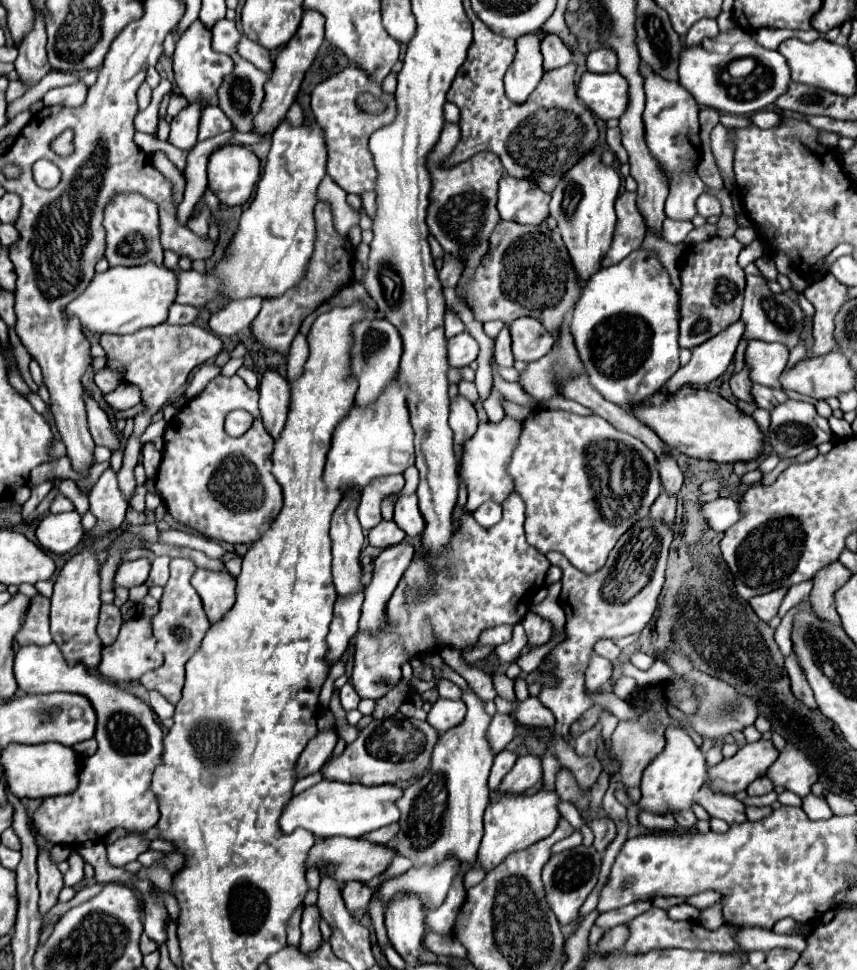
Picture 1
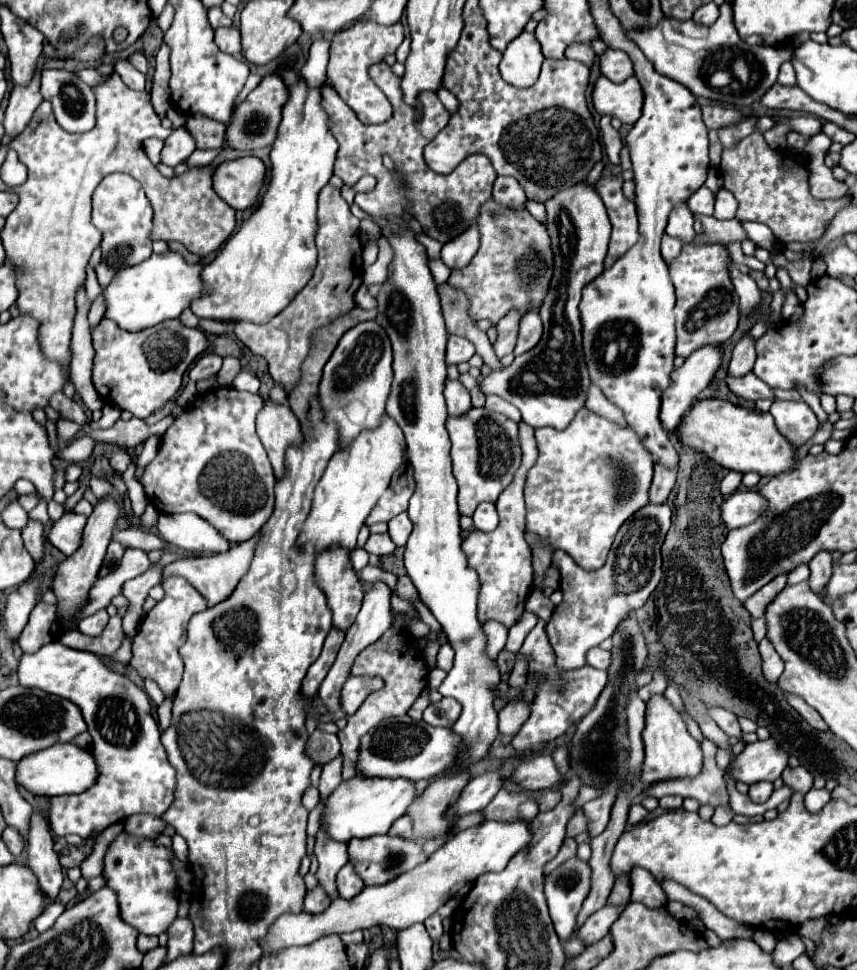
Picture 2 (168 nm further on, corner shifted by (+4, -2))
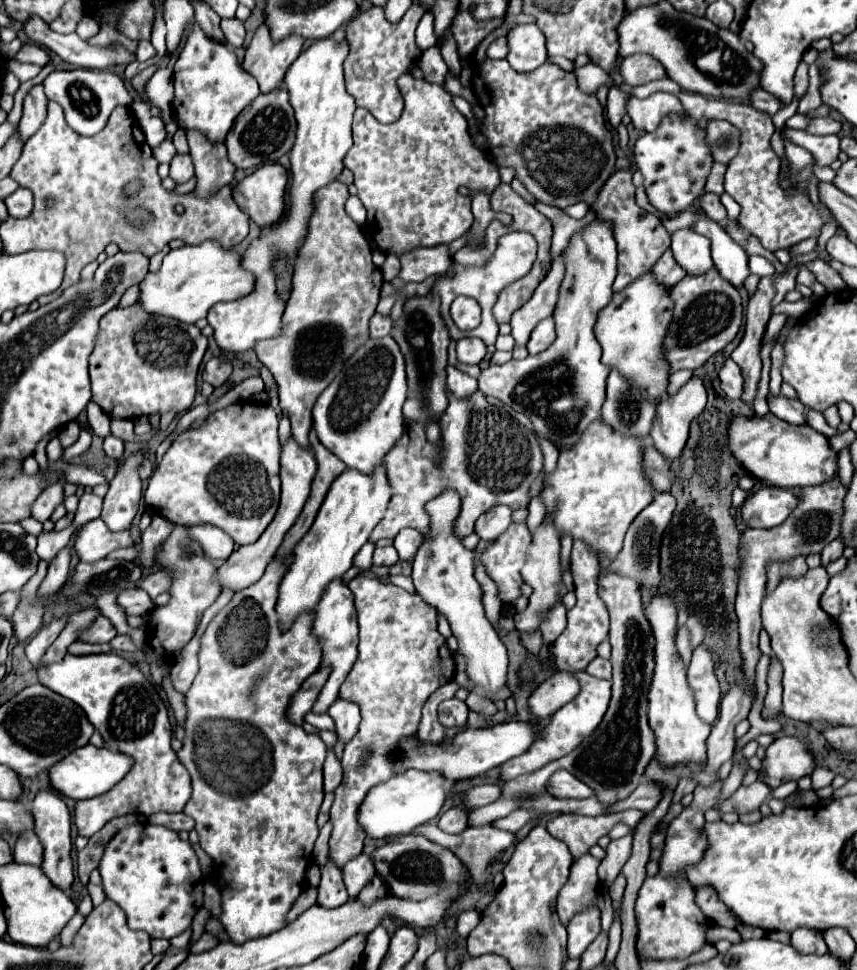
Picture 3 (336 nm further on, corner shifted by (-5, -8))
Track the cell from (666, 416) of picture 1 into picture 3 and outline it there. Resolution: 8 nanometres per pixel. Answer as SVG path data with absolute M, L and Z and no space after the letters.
M773 414L763 418L733 418L729 426L729 448L737 460L767 486L805 488L833 480L839 472L837 452L829 446L829 438L807 424L785 424Z

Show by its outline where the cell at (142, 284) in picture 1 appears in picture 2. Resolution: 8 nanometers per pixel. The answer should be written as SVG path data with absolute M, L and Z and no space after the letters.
M176 252L152 254L146 262L120 270L112 282L102 288L104 296L104 318L116 322L122 330L136 332L146 330L148 326L156 326L164 320L178 318L184 308L190 306L194 298L202 292L200 280L202 264L186 264L186 260Z

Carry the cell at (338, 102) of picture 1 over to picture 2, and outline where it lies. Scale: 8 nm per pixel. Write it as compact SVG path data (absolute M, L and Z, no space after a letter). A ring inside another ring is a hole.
M386 62L372 64L370 78L386 94L386 98L390 100L390 104L394 108L392 118L382 124L376 124L376 126L362 124L356 118L356 114L344 104L344 100L336 94L334 86L330 86L330 82L324 82L320 86L320 92L322 92L320 104L324 104L324 110L330 120L332 136L340 144L336 164L334 164L334 174L340 176L342 182L350 188L364 174L370 174L378 180L376 188L370 190L368 194L356 194L354 202L366 214L380 216L380 218L390 216L390 214L400 216L402 214L402 200L404 200L408 206L408 212L420 222L426 236L438 240L440 244L446 244L452 238L458 238L464 230L468 230L468 226L472 226L476 222L476 218L480 214L480 206L492 194L492 184L496 180L496 170L494 170L492 162L484 154L472 154L448 176L432 172L422 158L422 150L448 124L450 112L444 108L444 104L438 100L436 94L424 92L424 94L420 94L420 100L424 106L424 118L420 122L414 122L414 110L404 104L402 90L400 90L400 78L392 74L390 66L386 66ZM382 154L388 154L394 160L396 170L410 184L404 192L402 192L402 186L396 184L398 180L392 178L392 174L384 168Z

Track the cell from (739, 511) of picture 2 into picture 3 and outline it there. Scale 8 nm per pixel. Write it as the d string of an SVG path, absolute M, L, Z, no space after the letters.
M761 488L741 508L749 528L773 528L781 524L799 504L799 498L785 488Z

